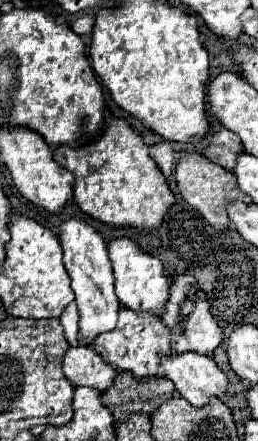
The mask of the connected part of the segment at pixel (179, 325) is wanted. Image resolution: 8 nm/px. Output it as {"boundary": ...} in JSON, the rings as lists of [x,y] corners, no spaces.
{"boundary":[[[189,274],[175,276],[171,282],[171,296],[167,302],[167,308],[161,316],[165,326],[171,332],[171,348],[175,354],[185,354],[185,352],[199,352],[205,356],[213,356],[213,352],[221,346],[223,342],[223,330],[215,322],[209,310],[207,296],[199,290],[195,278]]]}

